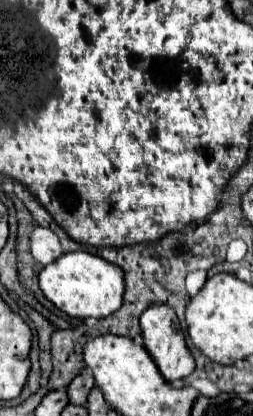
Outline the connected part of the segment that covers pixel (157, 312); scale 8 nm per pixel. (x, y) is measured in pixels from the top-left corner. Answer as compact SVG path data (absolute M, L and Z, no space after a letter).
M164 304L148 308L140 316L140 328L142 328L142 338L144 338L144 348L148 350L148 354L156 362L156 366L166 382L172 384L172 382L182 380L194 372L194 358L190 356L190 352L184 344L184 334L182 334L182 328L180 328L178 318L172 312L172 308L164 306Z

